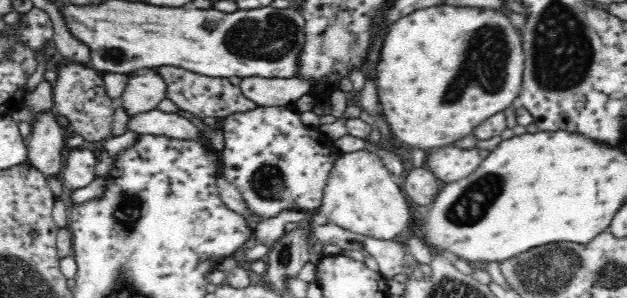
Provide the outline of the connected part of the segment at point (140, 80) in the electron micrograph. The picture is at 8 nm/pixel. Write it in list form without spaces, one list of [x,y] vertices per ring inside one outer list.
[[[147,69],[140,75],[129,76],[124,92],[120,94],[119,105],[131,119],[157,109],[164,98],[167,98],[164,80],[152,69]]]

